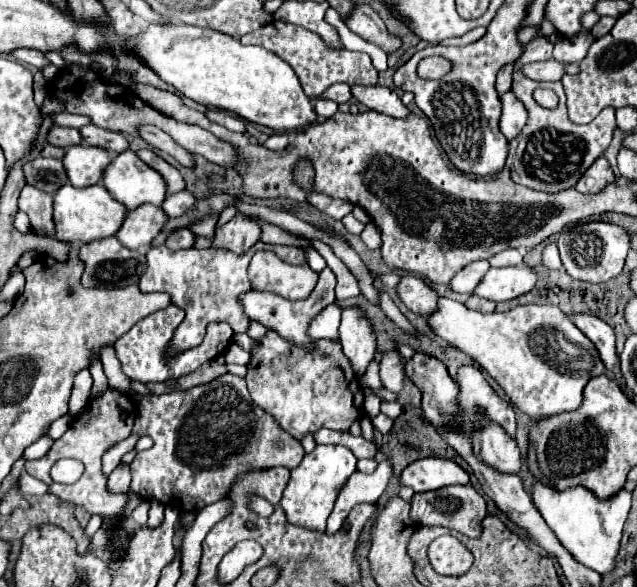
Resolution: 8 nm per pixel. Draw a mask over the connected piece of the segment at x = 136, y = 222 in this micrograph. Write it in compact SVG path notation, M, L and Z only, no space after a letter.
M143 204L135 210L129 210L127 220L115 234L123 246L131 250L145 250L151 246L153 238L163 230L169 216L153 204Z

